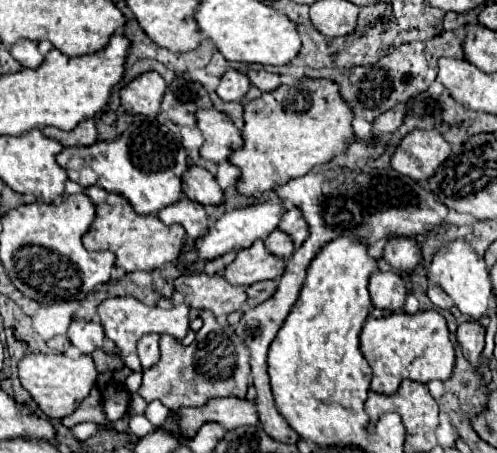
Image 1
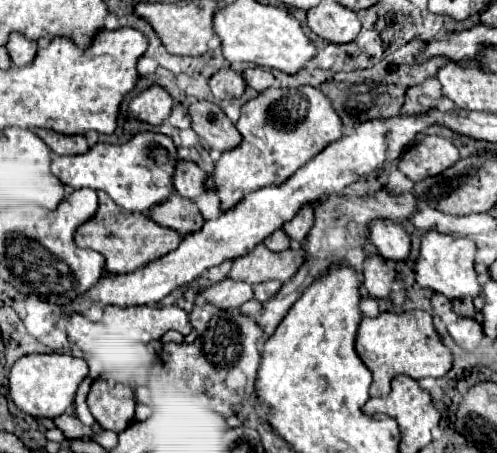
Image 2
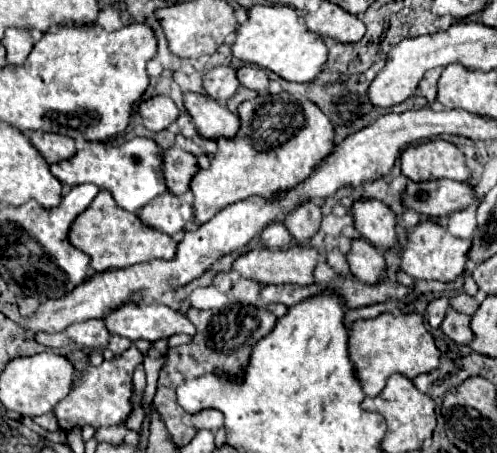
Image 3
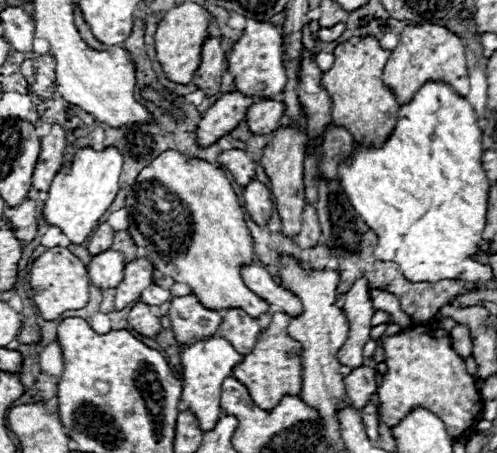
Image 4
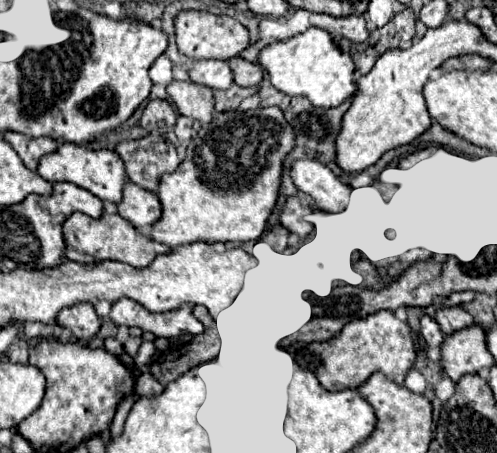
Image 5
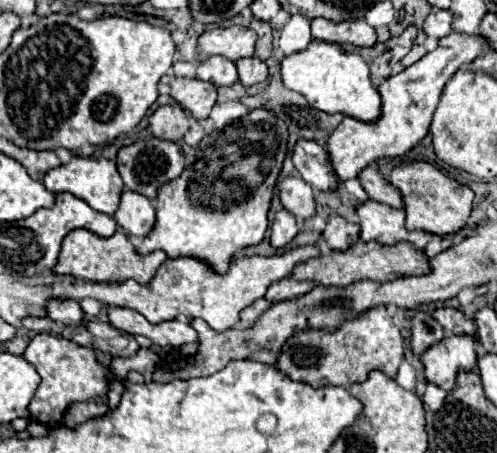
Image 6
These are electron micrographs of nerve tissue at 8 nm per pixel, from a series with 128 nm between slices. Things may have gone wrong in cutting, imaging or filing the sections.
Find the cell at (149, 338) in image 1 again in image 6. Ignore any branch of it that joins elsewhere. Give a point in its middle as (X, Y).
(70, 373)

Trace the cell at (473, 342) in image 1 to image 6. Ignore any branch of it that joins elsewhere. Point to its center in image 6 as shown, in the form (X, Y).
(453, 321)

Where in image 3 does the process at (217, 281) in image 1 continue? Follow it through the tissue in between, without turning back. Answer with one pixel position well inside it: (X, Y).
(246, 291)

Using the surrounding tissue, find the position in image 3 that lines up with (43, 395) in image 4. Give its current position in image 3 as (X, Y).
(86, 5)

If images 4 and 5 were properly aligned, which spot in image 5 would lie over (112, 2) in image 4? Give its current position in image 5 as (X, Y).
(476, 97)

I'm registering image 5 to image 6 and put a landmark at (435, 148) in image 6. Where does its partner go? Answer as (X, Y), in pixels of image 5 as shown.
(443, 139)

